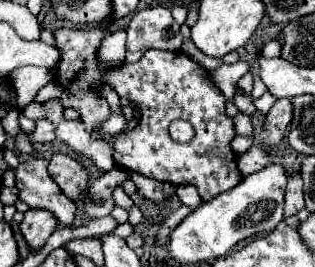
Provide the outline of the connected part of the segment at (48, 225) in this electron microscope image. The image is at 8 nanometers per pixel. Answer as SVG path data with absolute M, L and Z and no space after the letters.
M28 209L24 213L24 221L20 223L20 231L32 251L38 251L46 245L48 237L54 233L58 221L52 217L52 213L42 209Z

